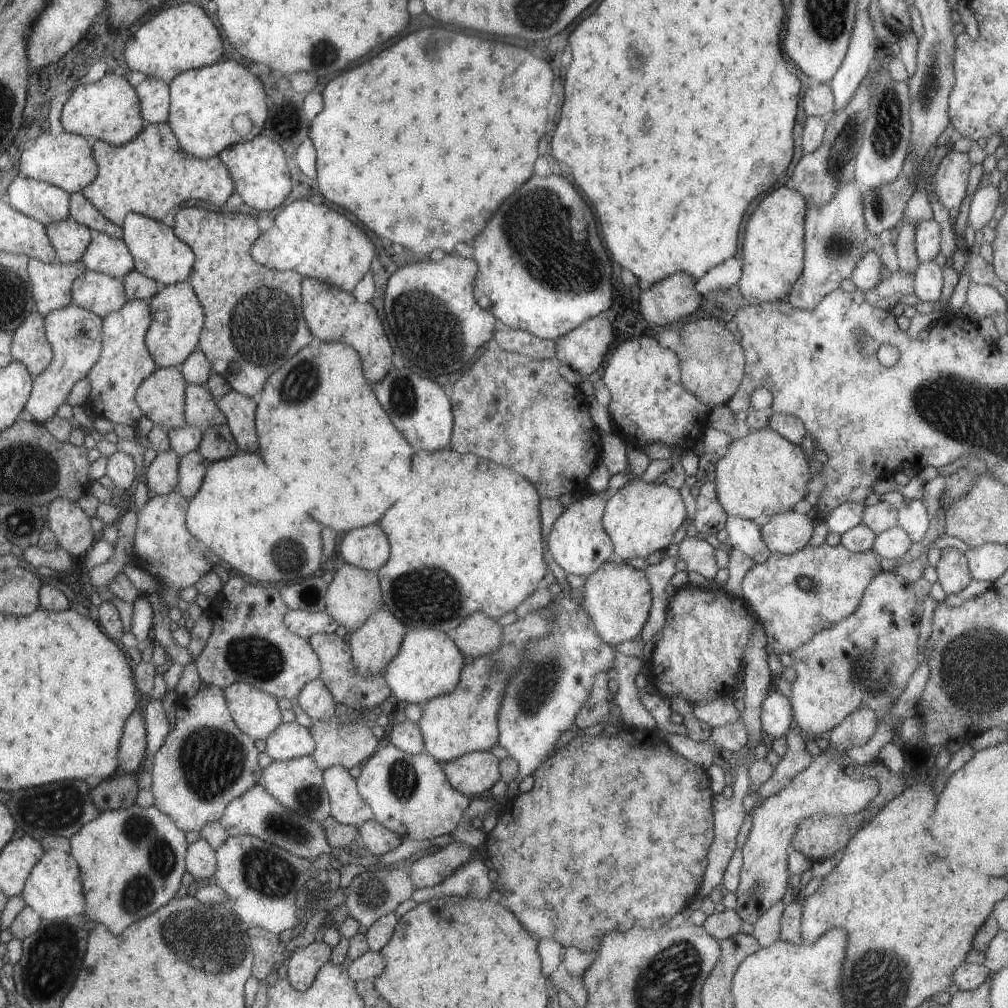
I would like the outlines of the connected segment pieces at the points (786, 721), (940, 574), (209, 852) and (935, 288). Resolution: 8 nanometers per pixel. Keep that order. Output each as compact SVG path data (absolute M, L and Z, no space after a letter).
M770 689L760 704L760 725L763 736L768 741L785 737L788 728L793 725L792 716L790 700L782 695L779 690Z
M955 547L942 548L934 568L937 582L946 596L958 593L971 582L967 559Z
M203 837L187 845L184 861L186 862L186 873L193 880L210 880L214 876L216 869L215 851Z
M935 260L920 261L914 270L913 294L922 301L935 302L941 296L941 270Z

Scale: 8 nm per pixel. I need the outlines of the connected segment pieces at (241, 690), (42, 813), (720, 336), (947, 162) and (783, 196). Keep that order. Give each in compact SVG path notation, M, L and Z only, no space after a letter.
M245 683L223 688L227 710L237 728L254 741L265 740L281 723L276 698Z
M65 779L30 789L12 791L4 805L11 813L15 826L25 835L40 841L43 837L73 836L86 822L97 818L100 813L90 797L90 788L82 780Z
M711 317L686 322L679 331L682 340L682 349L676 354L679 361L680 381L683 388L694 394L703 404L709 408L717 405L725 405L732 398L733 393L740 386L744 375L744 352L740 342L735 341L732 332L724 327L724 321Z
M947 150L936 166L934 175L936 196L949 212L952 224L961 206L961 200L967 192L967 174L971 166L965 152L953 150Z
M790 186L778 187L759 202L745 224L741 246L742 273L733 289L734 292L759 303L780 301L784 296L788 296L791 286L800 277L804 263L804 218L807 203L803 196Z

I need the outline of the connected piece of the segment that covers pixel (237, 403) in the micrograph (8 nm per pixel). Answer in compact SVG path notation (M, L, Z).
M230 390L217 405L225 415L226 425L232 432L239 451L258 454L258 438L255 430L255 398Z

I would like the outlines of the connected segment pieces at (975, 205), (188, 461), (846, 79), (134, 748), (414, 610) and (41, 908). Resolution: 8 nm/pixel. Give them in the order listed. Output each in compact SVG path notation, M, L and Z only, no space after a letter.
M984 179L972 195L966 218L966 222L974 232L980 231L983 226L993 224L993 210L997 206L998 200L997 188L989 186Z
M198 449L180 456L178 460L178 483L175 490L188 501L197 494L202 485L207 464L207 460L202 457Z
M867 10L857 11L845 56L833 78L828 82L834 98L833 111L847 104L854 88L870 68L873 62L875 39Z
M133 711L125 721L118 748L118 765L125 773L136 774L145 758L146 726L144 716Z
M449 448L433 452L415 451L413 458L411 458L411 466L413 466L413 472L411 472L413 474L413 488L409 492L411 496L397 500L393 506L389 506L389 510L381 518L381 530L385 530L385 536L390 546L387 562L377 570L385 610L408 627L411 626L417 630L435 629L446 634L450 634L471 613L482 612L489 618L498 619L503 614L514 611L535 590L537 584L542 582L548 567L542 553L543 542L541 542L538 507L540 498L532 482L493 461L483 460L483 458L472 454L459 454Z
M51 849L45 851L25 879L21 898L41 919L58 919L81 915L85 906L81 879L75 859L70 853Z

